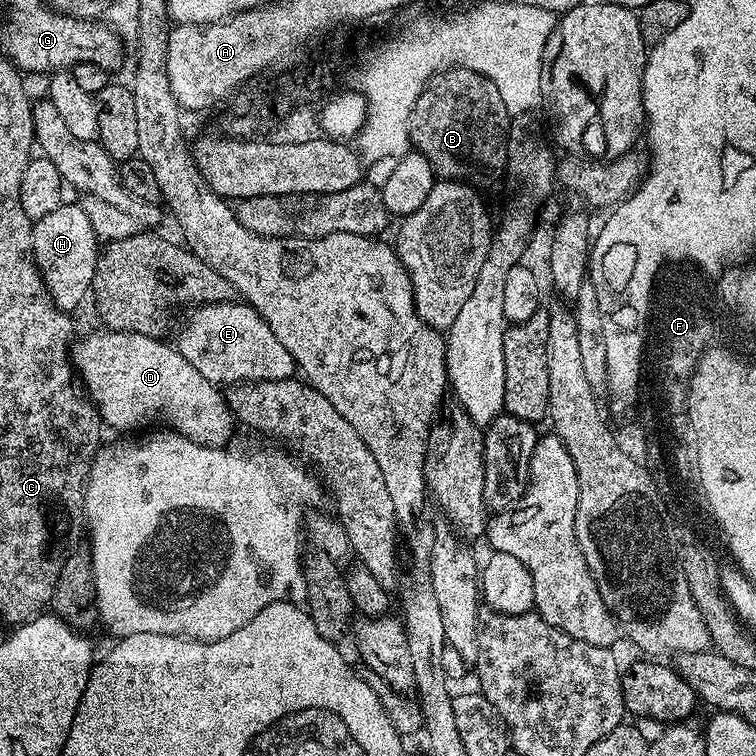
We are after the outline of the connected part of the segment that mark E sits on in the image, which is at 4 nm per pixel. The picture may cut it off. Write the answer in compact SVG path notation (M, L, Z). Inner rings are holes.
M246 302L202 304L191 309L192 317L174 340L182 358L190 362L203 378L217 386L237 382L287 380L297 371L290 350L278 342L274 330Z

